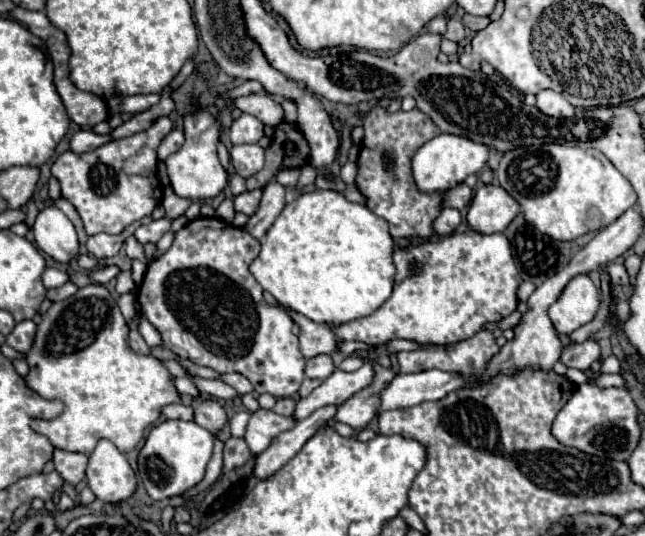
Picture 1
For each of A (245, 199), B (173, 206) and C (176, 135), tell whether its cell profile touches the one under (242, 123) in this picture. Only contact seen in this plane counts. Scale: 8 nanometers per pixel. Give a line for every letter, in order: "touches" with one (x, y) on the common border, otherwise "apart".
A: apart
B: apart
C: apart

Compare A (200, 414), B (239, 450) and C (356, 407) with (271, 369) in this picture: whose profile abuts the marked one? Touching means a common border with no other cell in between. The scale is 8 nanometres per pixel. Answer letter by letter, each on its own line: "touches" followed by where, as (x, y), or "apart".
A: apart
B: apart
C: apart

